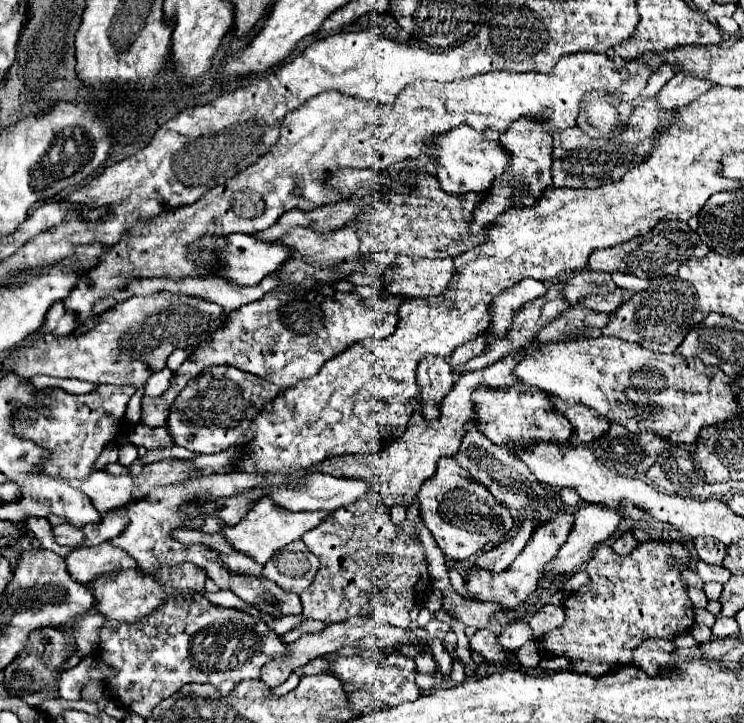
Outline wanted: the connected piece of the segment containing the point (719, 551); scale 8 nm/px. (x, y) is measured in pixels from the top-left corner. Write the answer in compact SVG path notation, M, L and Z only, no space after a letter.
M697 538L695 550L699 558L709 564L721 564L727 554L727 546L721 546L721 542L713 542L711 538Z

